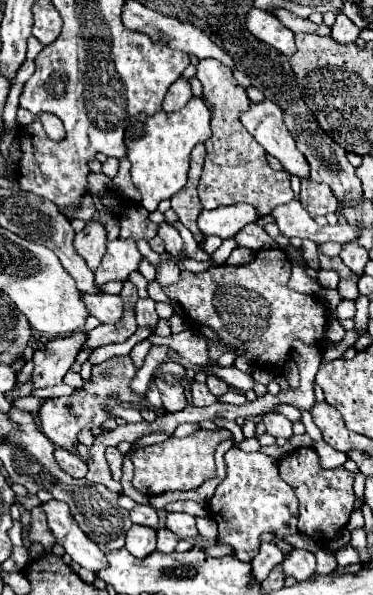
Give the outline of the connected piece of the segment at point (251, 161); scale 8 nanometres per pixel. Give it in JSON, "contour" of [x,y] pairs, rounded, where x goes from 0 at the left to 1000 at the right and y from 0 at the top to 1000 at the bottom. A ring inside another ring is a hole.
{"contour":[[[542,99],[525,116],[525,129],[542,139],[547,170],[568,180],[568,230],[547,240],[558,257],[531,308],[536,338],[547,351],[670,341],[702,368],[724,361],[735,348],[777,341],[788,334],[788,321],[777,318],[777,291],[729,284],[713,271],[713,254],[681,237],[681,230],[670,230],[670,224],[643,207],[643,193],[670,183],[676,170],[665,166],[660,153],[633,139],[622,119],[579,99]]]}

